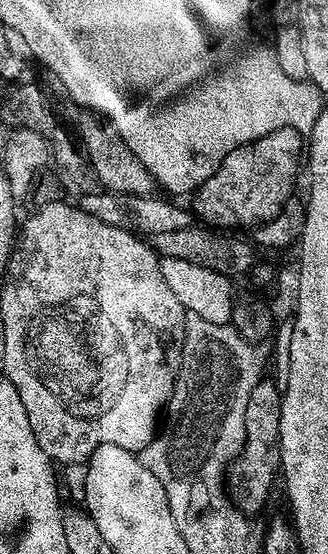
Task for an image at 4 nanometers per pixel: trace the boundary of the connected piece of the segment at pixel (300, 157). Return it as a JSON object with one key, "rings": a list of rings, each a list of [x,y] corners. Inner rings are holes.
{"rings":[[[282,128],[273,130],[273,134],[257,138],[237,150],[233,150],[221,162],[214,176],[204,180],[202,186],[195,189],[193,199],[193,212],[204,225],[216,230],[239,230],[235,228],[248,228],[254,230],[260,224],[273,219],[286,204],[296,195],[295,183],[299,180],[299,167],[305,164],[305,136],[295,128]]]}

